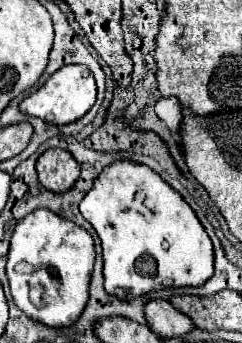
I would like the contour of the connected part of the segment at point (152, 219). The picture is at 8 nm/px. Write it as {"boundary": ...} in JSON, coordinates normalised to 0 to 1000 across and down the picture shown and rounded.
{"boundary":[[[488,466],[438,484],[397,513],[372,560],[331,589],[331,618],[413,688],[430,746],[430,840],[463,863],[512,875],[612,857],[628,845],[669,845],[686,834],[818,837],[884,799],[876,700],[843,659],[818,647],[802,612],[702,536],[661,519],[661,507],[595,478]]]}

